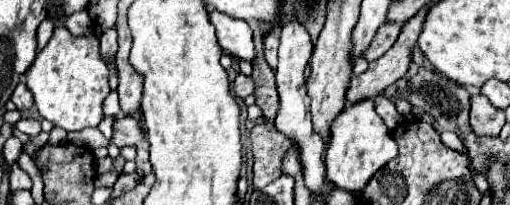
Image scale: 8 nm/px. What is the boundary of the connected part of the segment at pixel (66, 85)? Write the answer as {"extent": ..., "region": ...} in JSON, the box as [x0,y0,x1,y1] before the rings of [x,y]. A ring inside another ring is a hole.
{"extent":[26,25,110,131],"region":[[[64,25],[54,29],[48,45],[36,55],[26,71],[26,85],[34,95],[34,105],[42,119],[66,131],[98,127],[102,121],[102,101],[110,91],[108,67],[100,57],[98,39],[94,35],[74,37]]]}

